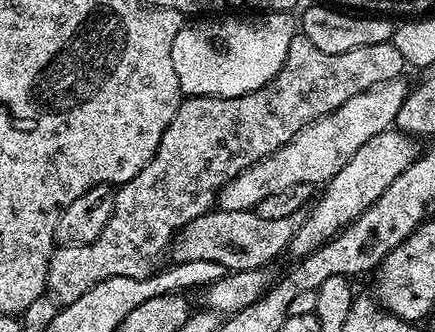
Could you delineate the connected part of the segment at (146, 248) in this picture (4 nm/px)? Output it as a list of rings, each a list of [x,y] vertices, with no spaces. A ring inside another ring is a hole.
[[[298,35],[291,39],[291,47],[287,47],[287,59],[283,59],[283,67],[279,67],[277,74],[263,87],[238,97],[185,97],[175,111],[175,119],[171,119],[171,123],[167,123],[167,131],[163,131],[157,154],[149,160],[147,167],[143,167],[143,171],[139,171],[139,175],[126,181],[114,192],[114,209],[102,233],[93,242],[54,248],[47,267],[45,288],[48,296],[58,306],[64,307],[87,295],[87,291],[105,279],[143,279],[154,276],[162,268],[161,256],[164,253],[166,256],[175,234],[184,225],[191,223],[191,219],[210,212],[221,188],[230,179],[279,151],[279,147],[303,131],[303,127],[343,107],[347,99],[379,83],[398,80],[402,76],[401,72],[406,72],[406,69],[403,55],[399,55],[392,41],[371,43],[371,47],[355,47],[355,51],[328,53],[319,51],[311,39]]]

